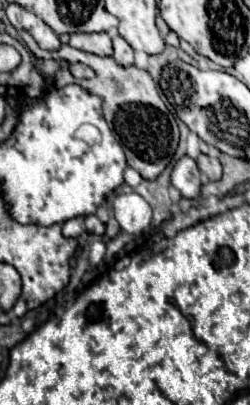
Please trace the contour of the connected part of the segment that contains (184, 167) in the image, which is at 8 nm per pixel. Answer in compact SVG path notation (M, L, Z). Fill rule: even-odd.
M182 156L172 168L172 184L184 198L196 198L200 194L200 170L190 156Z

